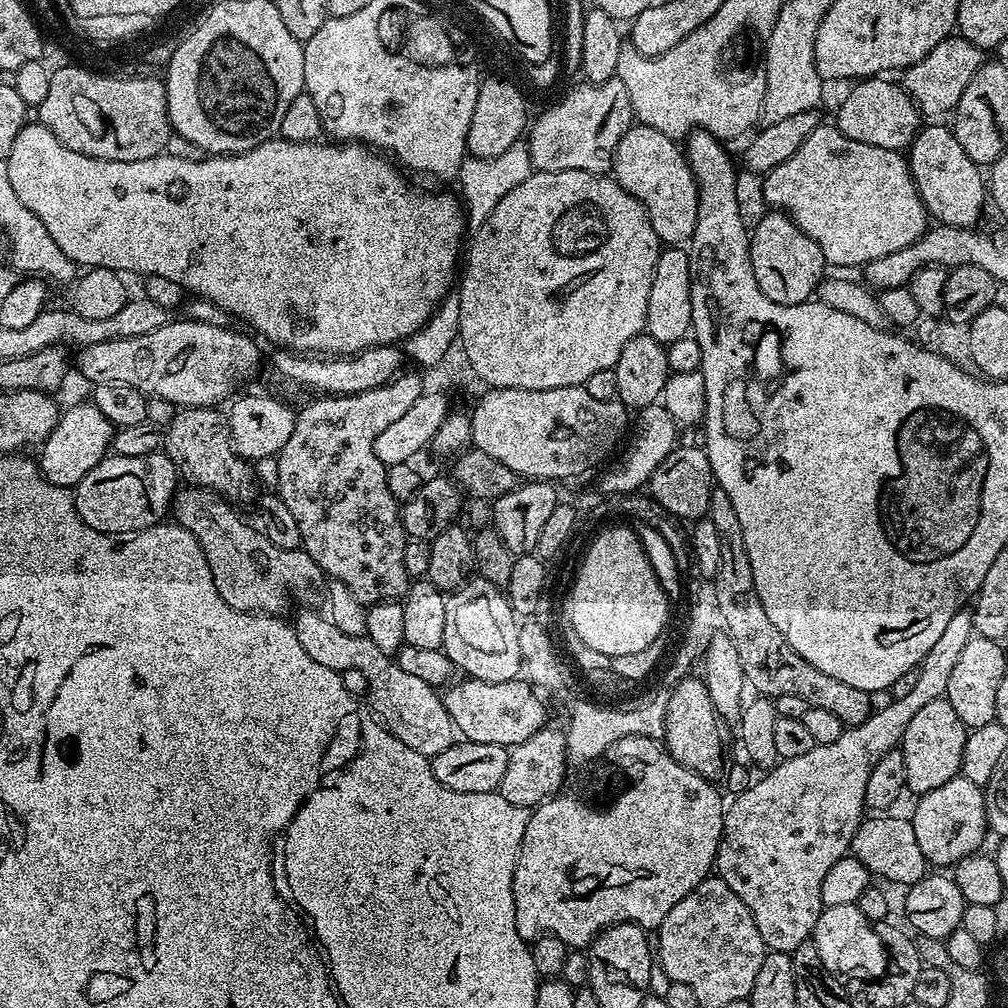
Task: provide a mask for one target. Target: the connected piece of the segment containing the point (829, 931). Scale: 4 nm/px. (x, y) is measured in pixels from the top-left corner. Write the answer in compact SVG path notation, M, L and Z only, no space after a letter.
M855 903L826 906L820 911L810 938L814 946L818 946L822 966L826 966L826 970L830 970L835 976L849 976L852 982L867 982L878 980L889 971L888 949L885 948L882 938L878 938L876 924L868 920Z

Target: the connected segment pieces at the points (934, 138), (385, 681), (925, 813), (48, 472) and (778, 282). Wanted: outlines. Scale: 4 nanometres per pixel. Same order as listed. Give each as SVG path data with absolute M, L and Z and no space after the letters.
M944 122L925 123L916 133L906 152L908 171L933 221L959 228L976 228L984 200L986 204L986 180L981 165L975 164L970 154L962 150L951 127L940 123Z
M300 612L294 619L294 635L302 642L302 650L310 654L314 662L322 666L333 666L336 660L344 661L347 667L362 670L366 677L366 704L377 720L383 724L398 742L406 742L410 750L418 750L418 754L429 758L437 756L454 742L454 729L450 714L446 714L446 706L441 693L433 685L422 682L422 678L402 670L389 653L378 650L374 642L365 634L342 634L338 626L329 620L327 615L316 612Z
M961 774L950 778L950 782L942 782L942 786L923 793L917 799L920 801L916 809L910 812L910 819L918 846L929 865L955 866L958 861L977 855L983 849L980 847L984 844L984 835L990 832L984 791L981 785L970 782L970 778Z
M85 402L76 404L73 408L65 407L61 411L60 421L39 449L40 471L51 484L57 484L66 490L75 489L84 475L94 470L94 466L98 466L98 462L109 455L113 431L113 424L108 421L106 414L102 414L102 410L98 410L96 404Z
M768 210L768 213L757 222L756 228L751 229L748 242L750 262L754 266L754 278L758 278L758 286L766 298L779 304L803 304L813 299L814 293L825 279L826 261L822 250L818 250L818 242L810 238L800 227L783 211Z

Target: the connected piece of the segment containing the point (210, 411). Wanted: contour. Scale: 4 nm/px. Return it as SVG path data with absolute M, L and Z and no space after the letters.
M205 406L202 408L180 408L176 417L166 425L166 431L162 436L162 448L174 462L176 471L181 481L198 488L209 488L217 492L229 502L236 500L255 501L258 496L256 492L256 476L252 473L253 465L241 458L232 449L232 435L228 425L228 417L219 407Z

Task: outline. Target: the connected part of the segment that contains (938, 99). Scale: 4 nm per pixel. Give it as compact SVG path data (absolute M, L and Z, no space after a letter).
M953 34L938 42L938 46L934 46L926 58L903 69L902 87L925 117L940 118L943 112L951 113L955 109L958 98L962 98L962 90L966 90L966 82L974 78L985 60L985 53L979 46L971 44L959 34Z

